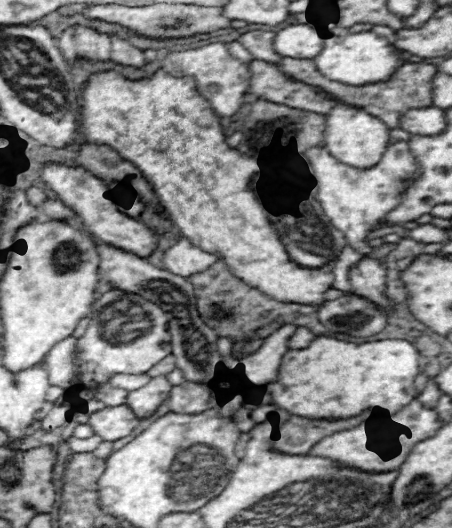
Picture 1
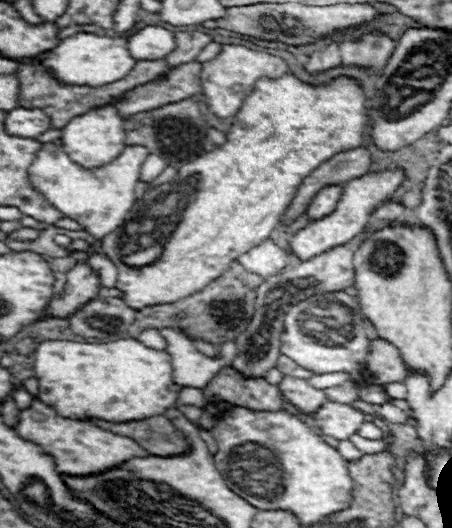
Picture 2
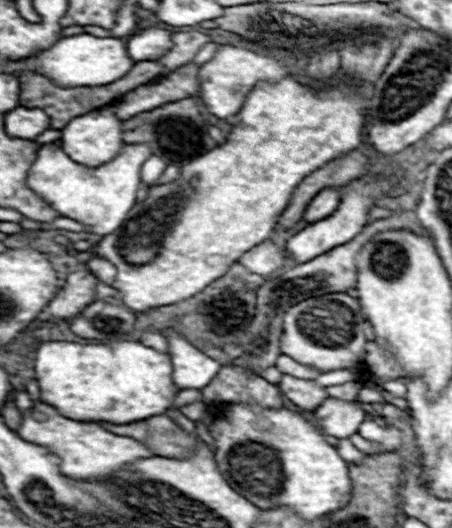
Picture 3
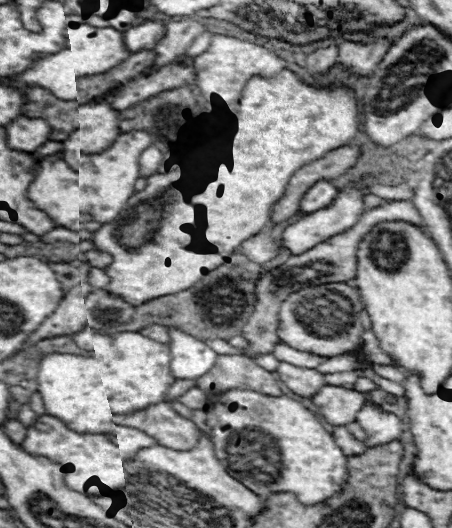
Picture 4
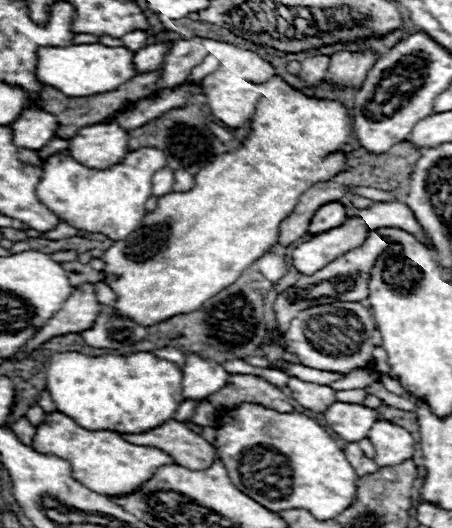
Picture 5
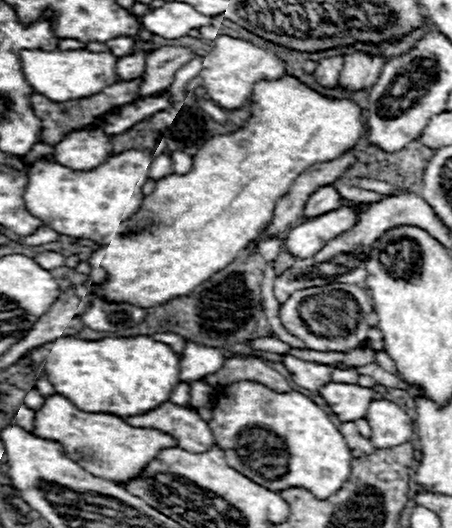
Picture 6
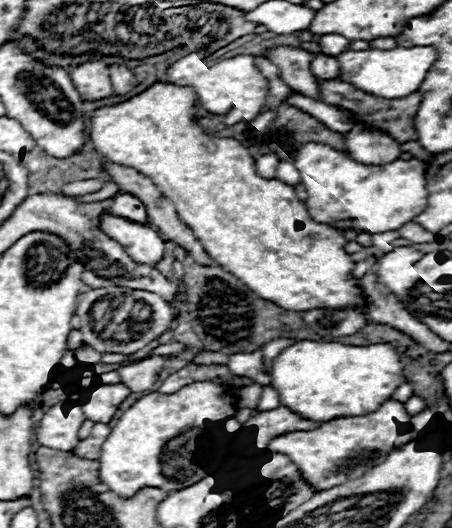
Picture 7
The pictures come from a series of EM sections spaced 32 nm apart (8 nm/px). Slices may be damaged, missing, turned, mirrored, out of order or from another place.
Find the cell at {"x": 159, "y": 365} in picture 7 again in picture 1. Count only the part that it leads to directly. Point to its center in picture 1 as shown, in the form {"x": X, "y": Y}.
{"x": 144, "y": 401}

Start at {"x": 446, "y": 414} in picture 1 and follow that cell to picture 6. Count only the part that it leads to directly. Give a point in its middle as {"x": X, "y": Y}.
{"x": 24, "y": 418}

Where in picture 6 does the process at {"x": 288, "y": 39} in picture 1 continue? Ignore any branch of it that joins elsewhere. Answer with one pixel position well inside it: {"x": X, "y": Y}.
{"x": 130, "y": 67}

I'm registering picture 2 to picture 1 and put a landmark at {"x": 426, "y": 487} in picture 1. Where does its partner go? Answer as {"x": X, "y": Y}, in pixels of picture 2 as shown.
{"x": 25, "y": 487}

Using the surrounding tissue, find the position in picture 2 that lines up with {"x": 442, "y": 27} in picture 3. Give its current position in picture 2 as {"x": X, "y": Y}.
{"x": 442, "y": 27}

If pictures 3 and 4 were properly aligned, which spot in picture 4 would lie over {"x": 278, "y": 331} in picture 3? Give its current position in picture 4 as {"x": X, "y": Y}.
{"x": 276, "y": 320}

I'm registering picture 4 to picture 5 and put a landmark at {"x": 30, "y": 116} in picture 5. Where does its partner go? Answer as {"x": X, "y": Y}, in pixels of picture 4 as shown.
{"x": 23, "y": 120}

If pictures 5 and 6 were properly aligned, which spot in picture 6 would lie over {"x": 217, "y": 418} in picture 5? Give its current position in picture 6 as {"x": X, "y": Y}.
{"x": 214, "y": 400}

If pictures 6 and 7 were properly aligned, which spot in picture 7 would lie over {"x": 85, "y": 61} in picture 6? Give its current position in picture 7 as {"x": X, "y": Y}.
{"x": 368, "y": 58}

